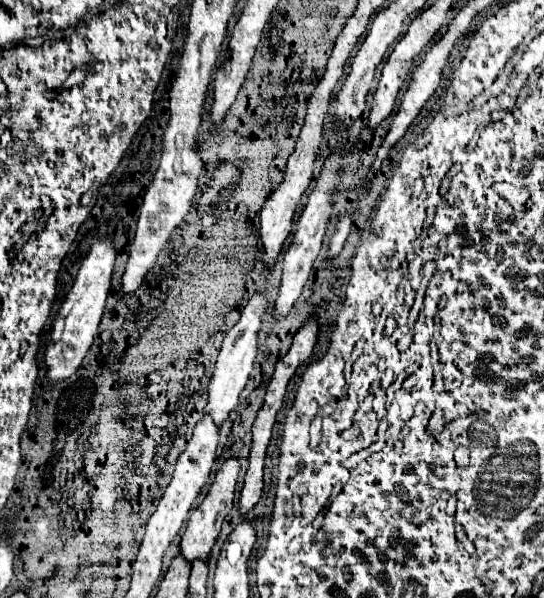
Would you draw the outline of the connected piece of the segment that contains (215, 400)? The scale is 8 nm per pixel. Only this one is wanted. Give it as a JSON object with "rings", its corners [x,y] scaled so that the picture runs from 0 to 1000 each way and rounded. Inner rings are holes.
{"rings":[[[472,488],[465,492],[465,498],[454,505],[450,518],[443,522],[443,535],[425,548],[425,555],[414,562],[410,569],[410,582],[403,589],[399,599],[399,612],[395,612],[395,625],[384,639],[384,669],[377,676],[377,692],[384,692],[395,706],[399,716],[406,716],[406,709],[421,699],[425,686],[436,679],[439,672],[439,659],[454,642],[454,632],[465,619],[465,602],[472,592],[472,552],[480,545],[480,528],[491,522],[491,502],[487,502],[487,488]]]}

